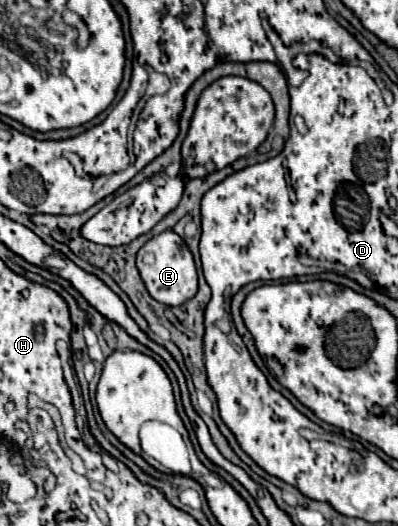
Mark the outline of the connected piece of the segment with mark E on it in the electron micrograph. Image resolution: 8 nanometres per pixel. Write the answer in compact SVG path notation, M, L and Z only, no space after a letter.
M163 231L161 235L149 239L137 251L137 269L149 295L163 305L169 307L183 305L197 293L197 271L195 271L193 255L183 243L183 239L173 231Z

